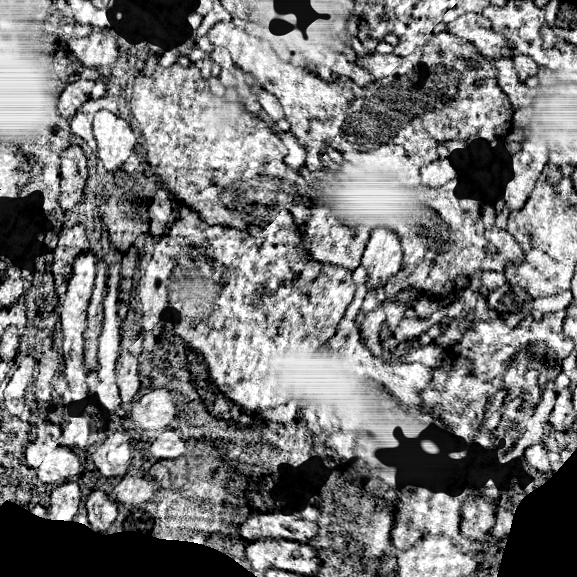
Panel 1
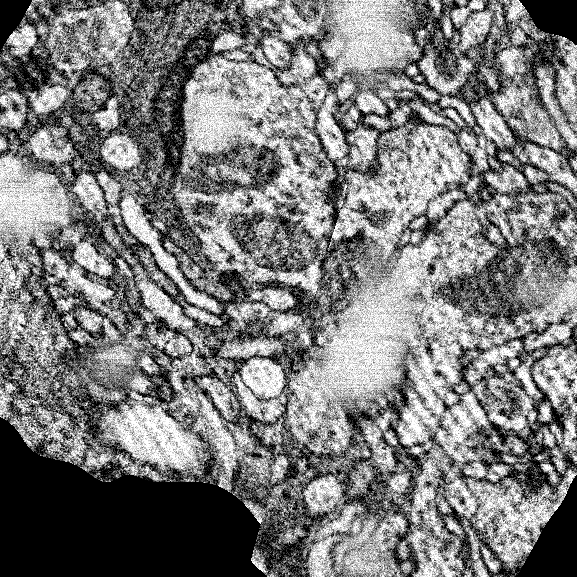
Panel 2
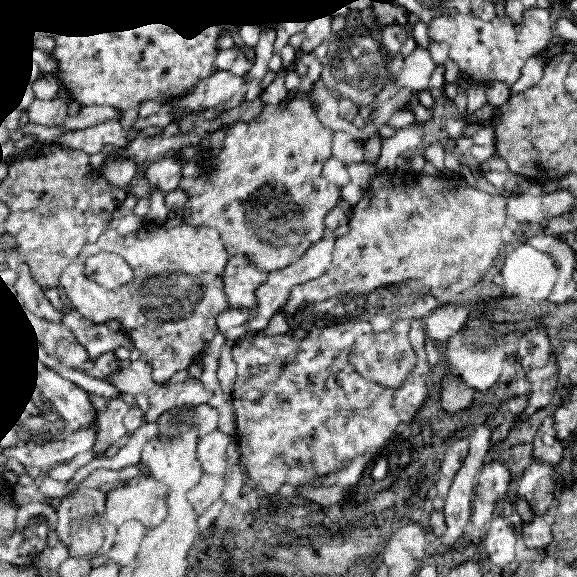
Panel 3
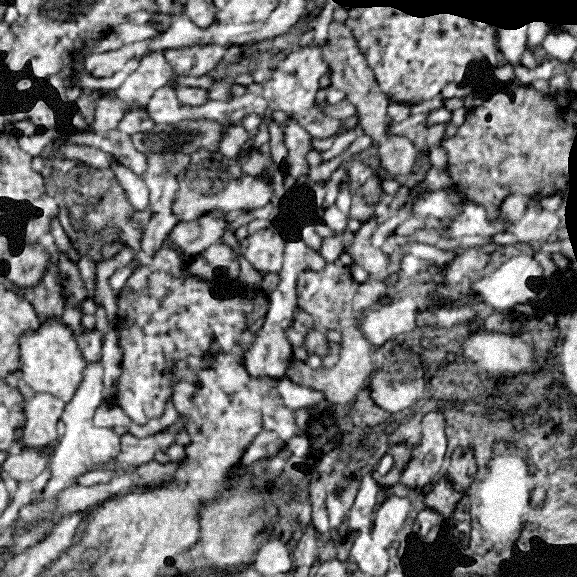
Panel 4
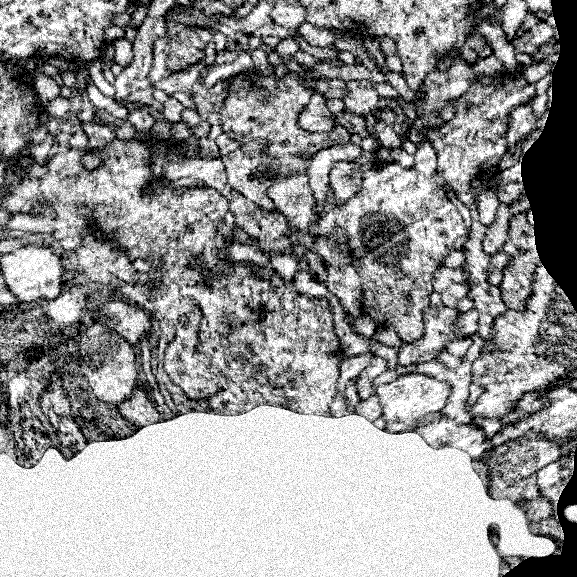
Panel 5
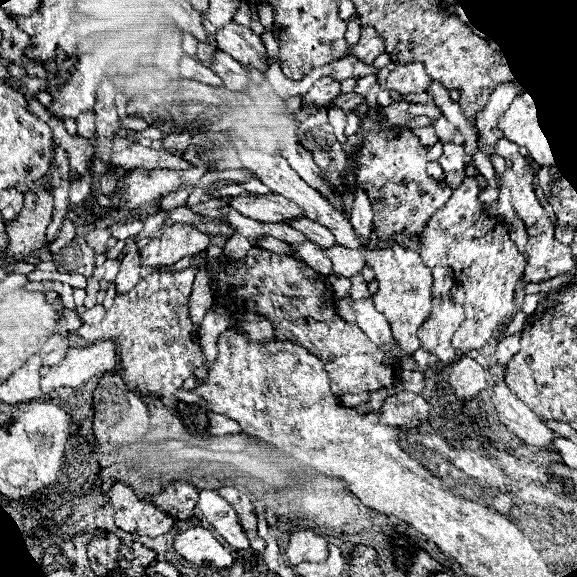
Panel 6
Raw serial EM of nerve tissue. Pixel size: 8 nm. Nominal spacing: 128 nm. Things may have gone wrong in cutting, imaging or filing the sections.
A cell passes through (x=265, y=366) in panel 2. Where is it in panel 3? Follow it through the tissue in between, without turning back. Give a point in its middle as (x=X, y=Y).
(x=529, y=275)

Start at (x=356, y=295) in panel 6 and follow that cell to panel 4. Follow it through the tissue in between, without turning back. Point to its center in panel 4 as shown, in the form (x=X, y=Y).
(x=90, y=343)

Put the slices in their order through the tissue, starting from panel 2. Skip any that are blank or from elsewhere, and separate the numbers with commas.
2, 1, 3, 5, 4, 6

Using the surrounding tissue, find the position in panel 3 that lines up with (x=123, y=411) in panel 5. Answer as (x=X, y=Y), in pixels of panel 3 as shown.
(x=474, y=402)

